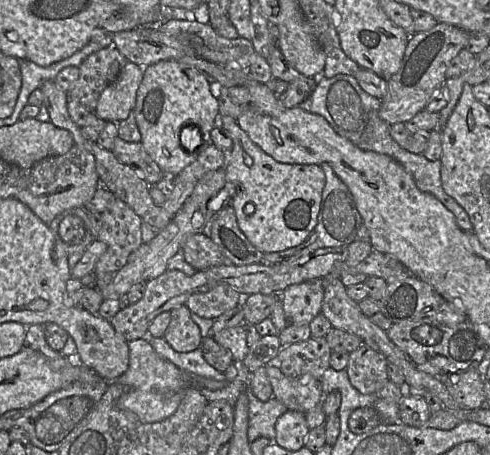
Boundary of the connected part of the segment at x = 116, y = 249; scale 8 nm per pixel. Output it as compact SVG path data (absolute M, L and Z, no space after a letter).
M120 198L101 214L101 220L97 239L107 245L107 250L96 264L96 276L118 272L142 244L142 219Z

